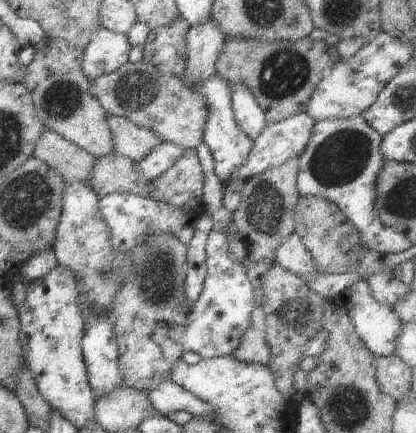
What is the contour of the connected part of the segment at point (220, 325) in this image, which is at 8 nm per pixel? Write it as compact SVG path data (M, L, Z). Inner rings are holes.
M212 230L208 234L205 253L206 278L198 300L187 313L183 334L185 352L196 352L204 360L231 355L238 348L240 338L248 328L251 312L257 306L254 289L246 274L248 263L232 260L228 241L222 232Z

